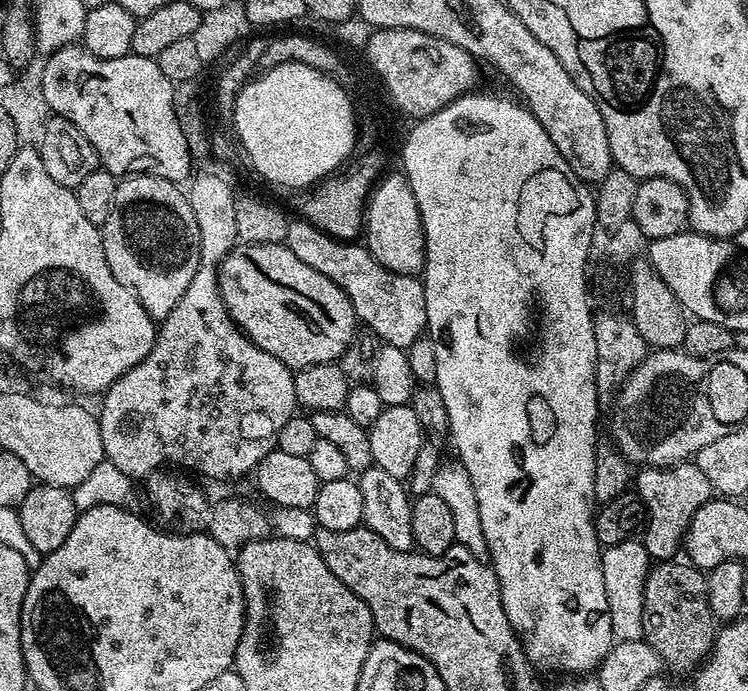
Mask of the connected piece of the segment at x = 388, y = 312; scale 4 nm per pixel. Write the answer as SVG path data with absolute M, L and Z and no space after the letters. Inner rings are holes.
M302 218L289 219L284 243L290 250L294 250L295 256L302 258L302 262L306 262L306 266L314 266L314 270L318 270L318 274L326 274L326 278L330 278L330 282L334 282L343 290L346 298L350 298L350 302L354 306L357 321L363 327L365 324L373 332L371 335L377 341L407 350L419 336L425 335L428 319L426 318L426 294L423 279L394 274L390 270L386 270L386 266L379 264L368 253L368 249L363 243L336 240Z

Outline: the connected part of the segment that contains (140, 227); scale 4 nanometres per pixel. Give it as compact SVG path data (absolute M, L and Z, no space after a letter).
M151 174L121 179L100 237L114 278L136 295L152 317L168 316L178 306L178 298L186 294L200 261L198 222L194 222L194 210L190 210L185 189Z

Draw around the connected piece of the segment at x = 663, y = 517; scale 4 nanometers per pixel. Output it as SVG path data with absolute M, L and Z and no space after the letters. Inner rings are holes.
M695 462L674 464L667 468L641 467L635 473L634 488L646 509L646 527L642 532L642 543L653 561L663 562L673 559L685 543L685 536L695 512L714 493L706 474Z

